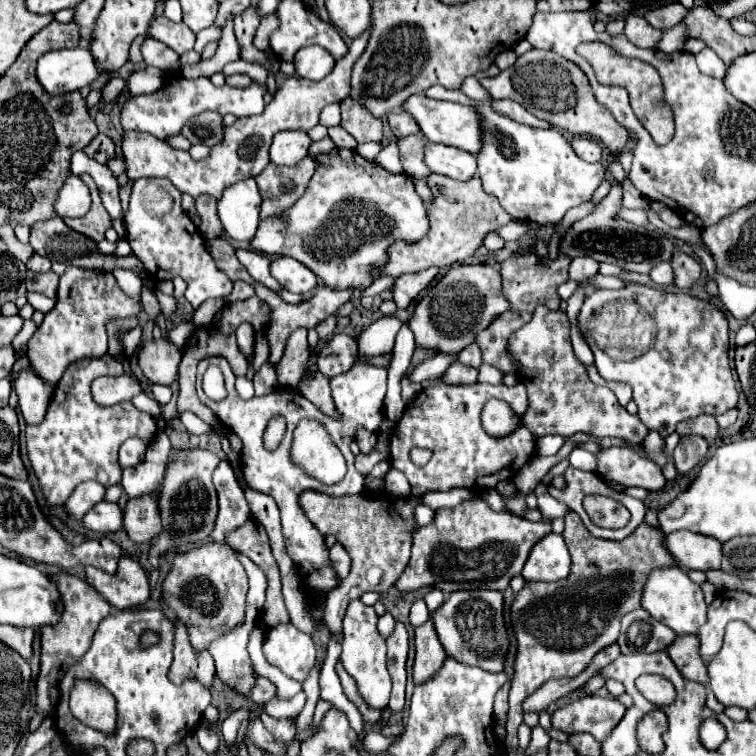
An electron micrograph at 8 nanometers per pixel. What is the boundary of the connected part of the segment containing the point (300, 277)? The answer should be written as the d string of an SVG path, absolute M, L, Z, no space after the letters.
M279 256L271 262L271 274L279 284L283 284L289 292L313 292L317 286L317 276L303 264L293 258Z

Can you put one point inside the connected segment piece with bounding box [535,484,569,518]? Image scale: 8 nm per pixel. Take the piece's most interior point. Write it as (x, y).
(550, 508)

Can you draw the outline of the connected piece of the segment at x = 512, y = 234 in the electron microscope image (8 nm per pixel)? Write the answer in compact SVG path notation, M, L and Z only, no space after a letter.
M511 222L511 224L503 226L503 228L499 228L497 234L499 234L505 242L515 242L515 240L525 238L527 228L525 228L525 224L521 224L521 222Z

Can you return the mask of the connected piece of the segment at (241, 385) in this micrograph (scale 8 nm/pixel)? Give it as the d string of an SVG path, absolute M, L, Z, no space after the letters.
M241 376L241 378L237 378L237 382L235 382L235 390L237 390L237 396L239 398L253 398L253 382L251 382L251 378L247 378L247 376Z

